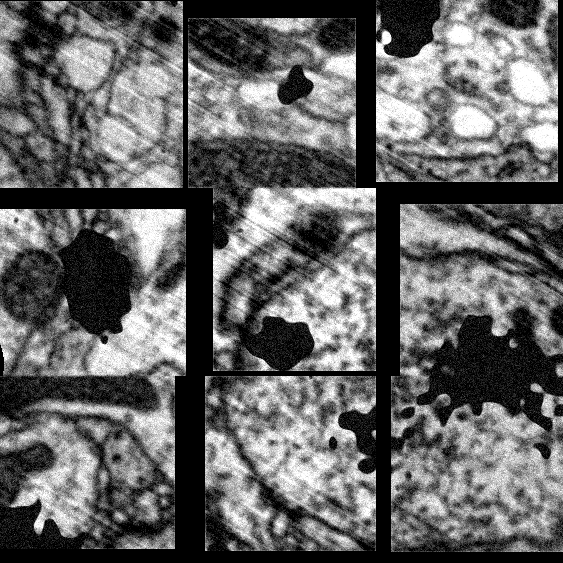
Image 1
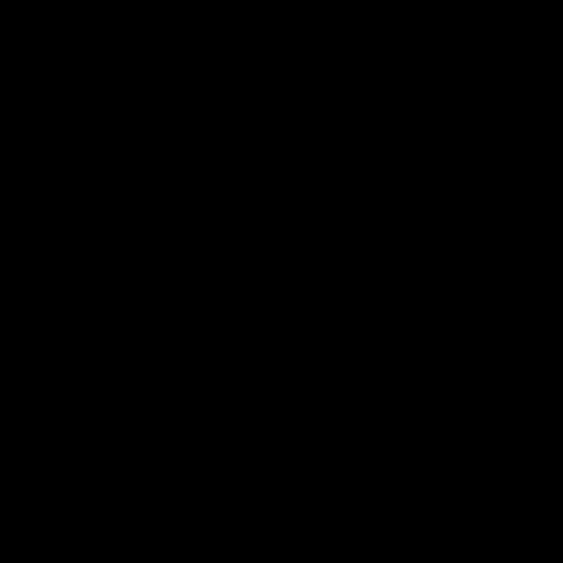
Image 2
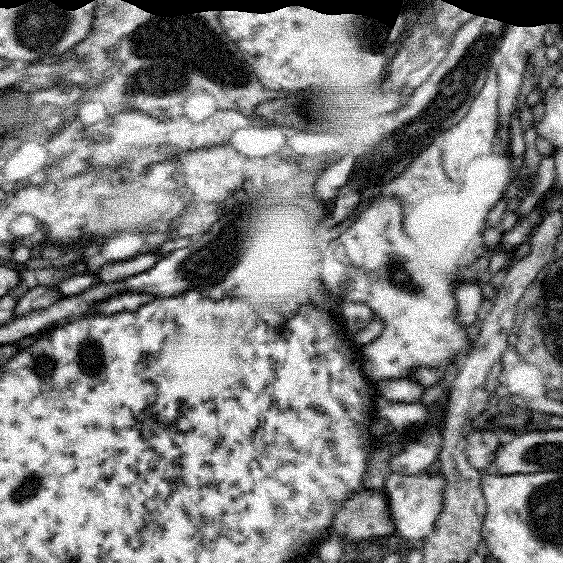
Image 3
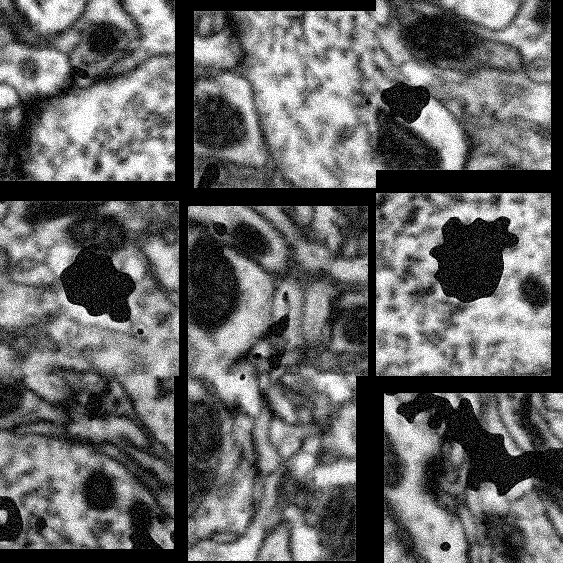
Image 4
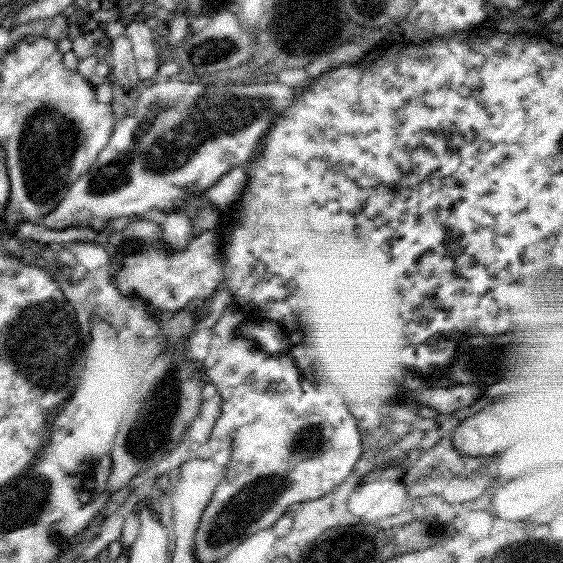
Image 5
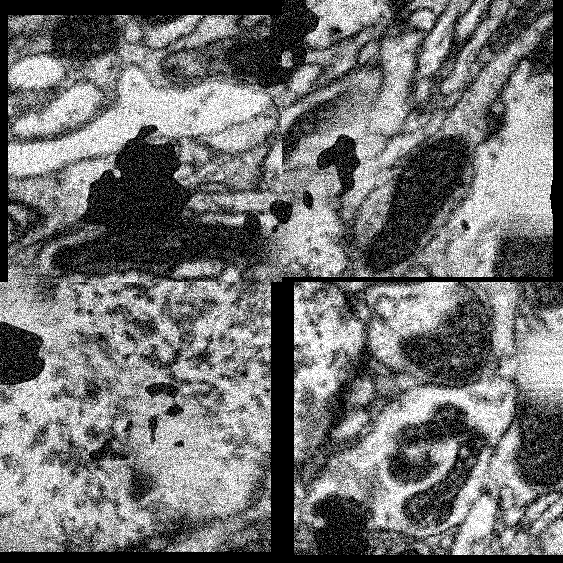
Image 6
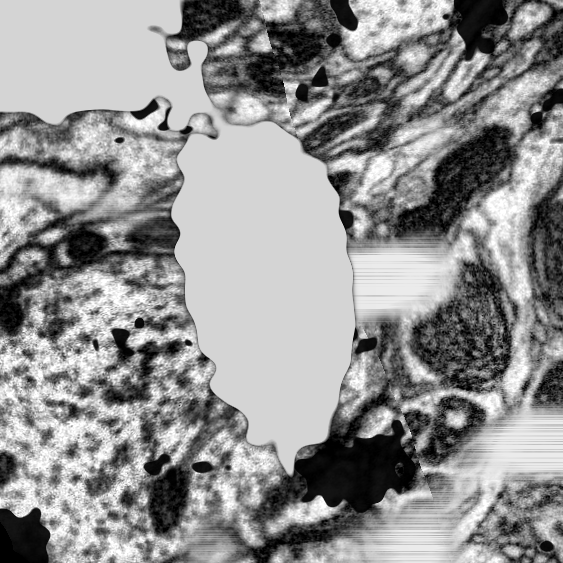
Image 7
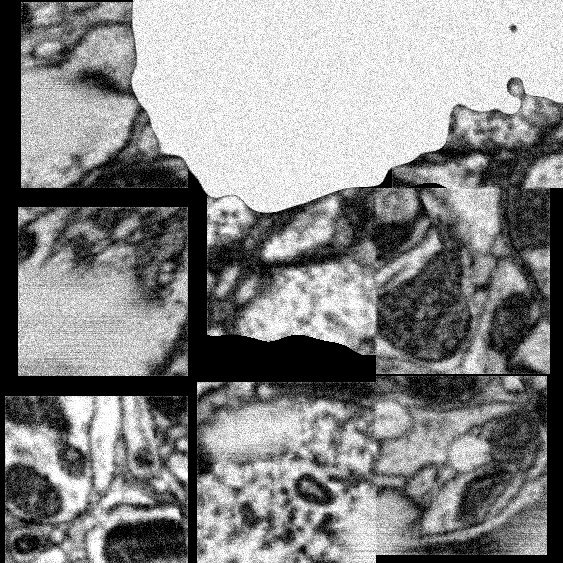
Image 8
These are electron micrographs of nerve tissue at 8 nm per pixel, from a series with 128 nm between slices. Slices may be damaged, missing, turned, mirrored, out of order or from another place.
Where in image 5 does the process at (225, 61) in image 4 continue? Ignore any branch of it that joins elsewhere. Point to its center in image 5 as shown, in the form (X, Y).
(226, 192)

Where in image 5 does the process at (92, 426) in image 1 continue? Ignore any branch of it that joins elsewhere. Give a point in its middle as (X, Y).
(166, 281)

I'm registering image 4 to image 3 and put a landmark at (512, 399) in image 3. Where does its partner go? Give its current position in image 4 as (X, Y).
(235, 549)

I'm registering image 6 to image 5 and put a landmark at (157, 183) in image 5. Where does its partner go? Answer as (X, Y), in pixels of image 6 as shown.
(432, 425)

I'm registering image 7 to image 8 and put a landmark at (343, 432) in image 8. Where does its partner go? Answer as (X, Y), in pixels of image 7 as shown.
(169, 279)

